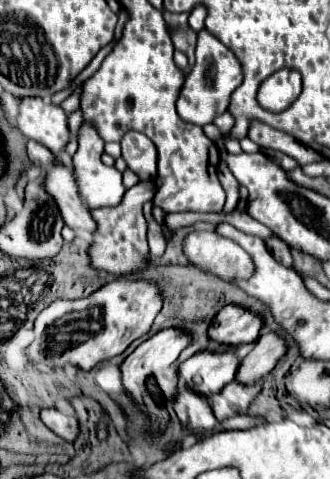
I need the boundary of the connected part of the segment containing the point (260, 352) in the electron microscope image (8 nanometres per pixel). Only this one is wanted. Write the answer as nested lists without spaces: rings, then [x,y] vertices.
[[[263,329],[261,337],[257,339],[255,349],[243,359],[237,379],[243,379],[243,383],[255,383],[255,379],[261,379],[267,375],[275,365],[287,355],[287,341],[283,335]]]

